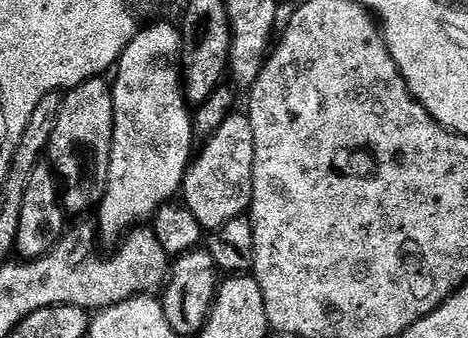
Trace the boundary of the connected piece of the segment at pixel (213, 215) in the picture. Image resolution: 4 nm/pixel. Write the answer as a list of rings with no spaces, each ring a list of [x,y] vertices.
[[[234,112],[230,118],[223,120],[223,128],[219,128],[219,132],[215,132],[215,136],[211,136],[202,146],[205,147],[196,151],[185,171],[180,193],[183,195],[184,206],[193,213],[195,220],[199,220],[199,224],[206,231],[212,232],[223,224],[242,217],[252,207],[255,132],[251,132],[251,124],[244,113]]]

